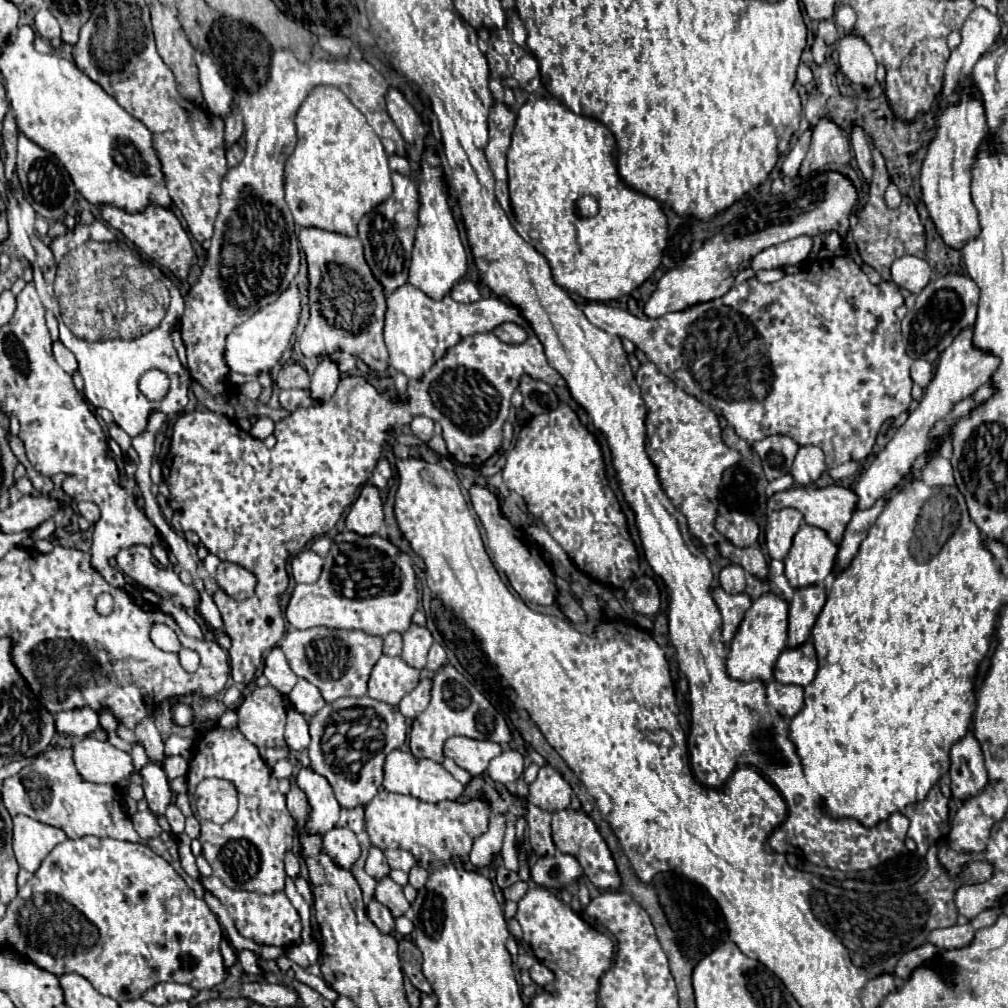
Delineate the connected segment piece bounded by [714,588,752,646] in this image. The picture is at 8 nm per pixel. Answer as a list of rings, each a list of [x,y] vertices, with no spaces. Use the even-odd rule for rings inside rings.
[[[716,588],[714,590],[714,602],[718,604],[720,614],[722,614],[722,642],[726,646],[730,646],[746,610],[752,606],[752,600],[746,592],[728,594],[722,588]]]

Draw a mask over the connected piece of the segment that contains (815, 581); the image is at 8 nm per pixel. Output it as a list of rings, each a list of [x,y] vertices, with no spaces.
[[[802,524],[794,534],[794,544],[784,558],[786,578],[790,586],[826,586],[826,580],[834,572],[834,564],[838,560],[838,548],[830,542],[826,532]]]

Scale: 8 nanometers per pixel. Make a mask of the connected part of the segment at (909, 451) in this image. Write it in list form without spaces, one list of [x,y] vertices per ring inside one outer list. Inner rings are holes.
[[[970,328],[962,330],[954,338],[950,348],[946,348],[946,352],[940,356],[936,374],[934,374],[932,382],[926,386],[924,396],[922,396],[920,404],[916,406],[916,410],[912,410],[908,420],[894,430],[886,448],[870,462],[870,466],[858,478],[858,482],[854,486],[854,492],[858,496],[858,504],[856,504],[858,510],[872,508],[878,498],[886,498],[906,476],[912,474],[916,460],[922,454],[926,454],[926,440],[928,440],[930,428],[938,420],[946,418],[958,402],[970,398],[982,384],[986,384],[990,380],[990,376],[994,374],[994,368],[996,368],[996,360],[990,354],[978,352],[972,346],[972,330]]]

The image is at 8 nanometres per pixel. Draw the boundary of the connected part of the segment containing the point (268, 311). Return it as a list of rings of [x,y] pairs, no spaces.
[[[292,286],[276,302],[258,310],[246,322],[246,330],[244,330],[246,336],[230,336],[230,342],[226,342],[226,350],[224,350],[224,362],[230,368],[230,372],[238,372],[251,378],[260,372],[272,374],[272,370],[278,370],[282,362],[282,354],[290,346],[290,338],[294,336],[298,320],[300,320],[300,292],[296,286]]]

